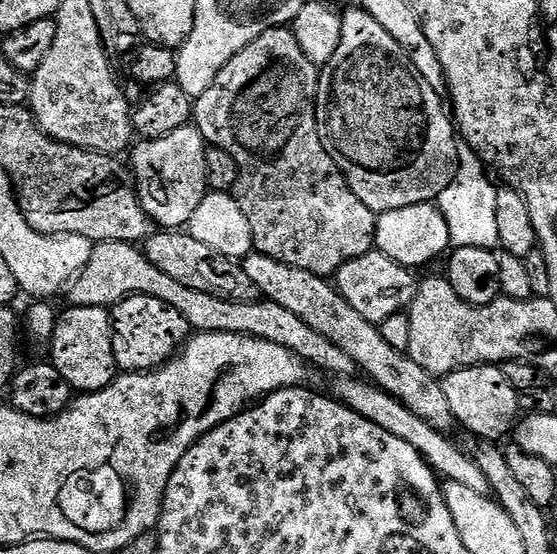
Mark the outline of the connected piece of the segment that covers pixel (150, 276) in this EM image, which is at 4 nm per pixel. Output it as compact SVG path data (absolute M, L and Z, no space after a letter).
M105 240L93 247L90 262L86 262L80 275L72 281L67 289L67 296L67 303L77 308L94 306L107 309L111 309L128 296L158 298L162 302L174 306L174 310L178 310L178 314L182 314L182 318L186 318L189 329L196 332L225 332L226 334L242 334L243 336L262 338L266 342L274 342L276 346L290 350L295 356L299 356L305 365L312 367L313 364L316 368L334 372L340 376L339 378L352 378L358 372L356 364L350 358L350 354L346 354L346 350L334 346L334 342L330 342L330 338L326 338L326 334L318 334L318 330L306 326L306 322L302 322L302 318L298 318L298 314L286 310L286 306L278 306L278 302L263 298L250 302L234 302L226 298L218 298L214 294L202 294L202 290L190 290L190 286L182 286L182 282L174 282L174 278L170 278L170 274L162 274L162 270L158 270L158 266L154 266L154 262L147 260L143 251L136 244L127 244L121 240Z

